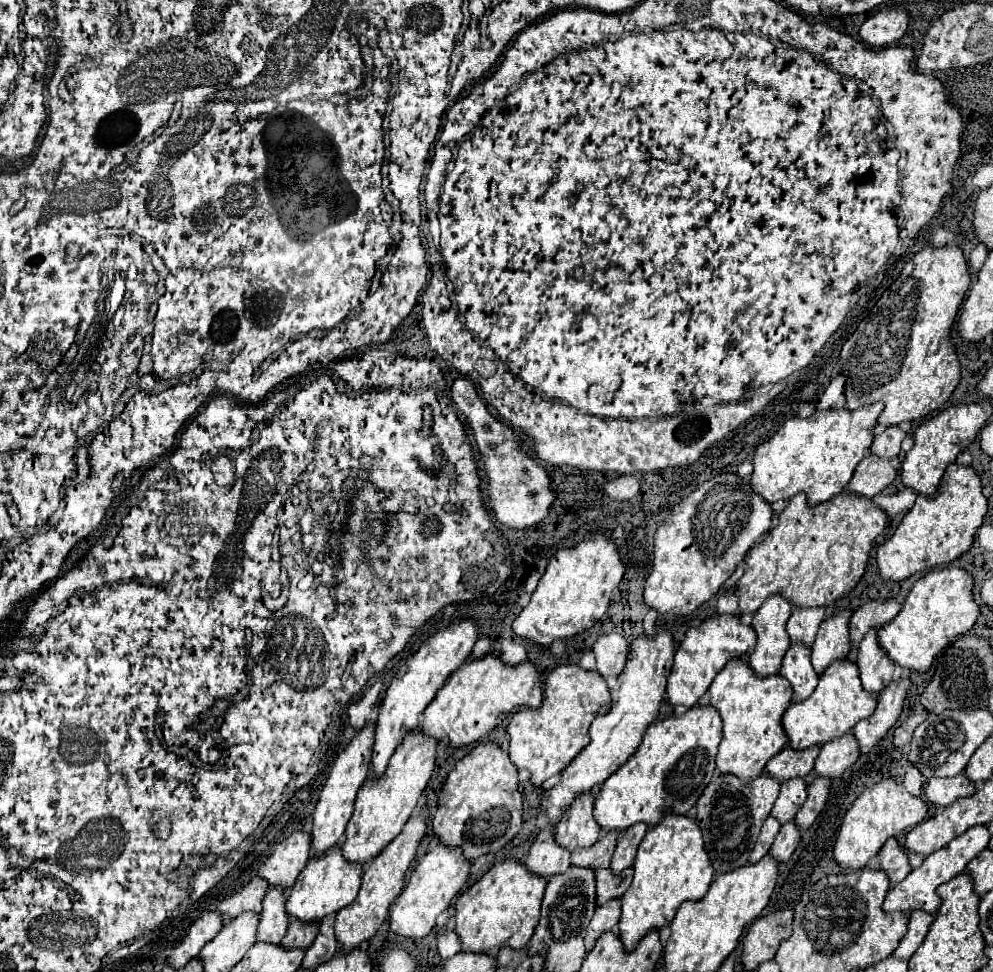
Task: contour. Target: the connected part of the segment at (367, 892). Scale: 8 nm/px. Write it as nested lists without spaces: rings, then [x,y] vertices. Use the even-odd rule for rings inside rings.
[[[424,804],[422,808],[418,808],[416,816],[412,816],[406,826],[402,828],[402,832],[386,846],[386,850],[382,850],[382,854],[378,854],[372,862],[366,864],[364,868],[364,876],[362,876],[362,886],[360,892],[356,896],[356,900],[342,908],[336,916],[336,940],[338,946],[342,950],[352,950],[356,946],[360,946],[364,940],[372,938],[376,934],[376,930],[382,926],[382,922],[388,916],[390,904],[396,900],[396,896],[402,892],[402,884],[404,884],[404,874],[410,868],[410,862],[416,856],[416,850],[420,846],[420,840],[426,834],[426,818],[430,814],[430,806]]]

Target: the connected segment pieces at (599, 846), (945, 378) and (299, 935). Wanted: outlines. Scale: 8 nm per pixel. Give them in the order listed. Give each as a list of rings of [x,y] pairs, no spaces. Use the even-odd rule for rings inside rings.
[[[602,834],[594,846],[588,846],[586,850],[574,850],[572,852],[572,864],[574,866],[590,866],[594,870],[608,868],[612,852],[616,848],[620,834]]]
[[[924,246],[920,252],[916,252],[914,258],[906,262],[896,282],[880,296],[868,316],[858,324],[856,332],[842,346],[840,362],[842,374],[846,376],[846,406],[850,410],[882,400],[884,410],[878,422],[892,426],[920,420],[938,410],[950,398],[956,384],[960,382],[962,368],[950,332],[968,286],[970,274],[960,246]]]
[[[290,922],[286,936],[282,938],[282,946],[284,948],[308,948],[316,934],[318,934],[320,922],[312,924],[312,922]]]

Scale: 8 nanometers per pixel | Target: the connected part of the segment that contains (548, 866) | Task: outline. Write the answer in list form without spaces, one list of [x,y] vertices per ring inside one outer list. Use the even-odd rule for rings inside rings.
[[[544,826],[530,846],[530,858],[526,860],[526,866],[530,872],[546,878],[552,874],[564,874],[570,868],[570,850],[562,850],[554,834],[550,834],[550,830]]]

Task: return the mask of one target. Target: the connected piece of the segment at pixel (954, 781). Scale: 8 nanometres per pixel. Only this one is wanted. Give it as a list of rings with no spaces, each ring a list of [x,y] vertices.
[[[962,772],[954,778],[930,778],[926,788],[926,800],[936,806],[948,806],[960,796],[970,796],[976,792],[976,784]]]

